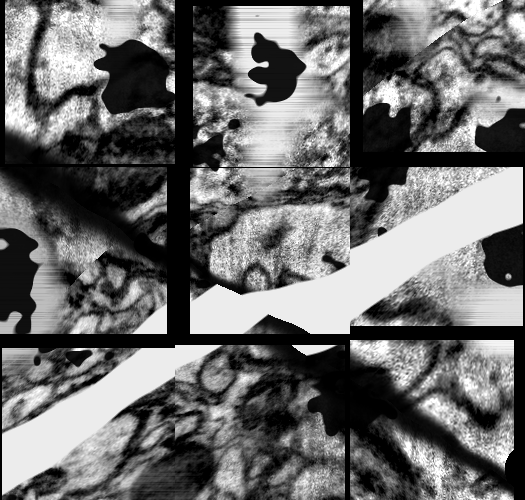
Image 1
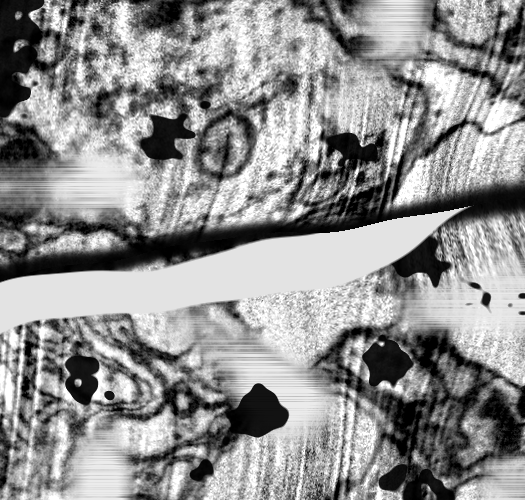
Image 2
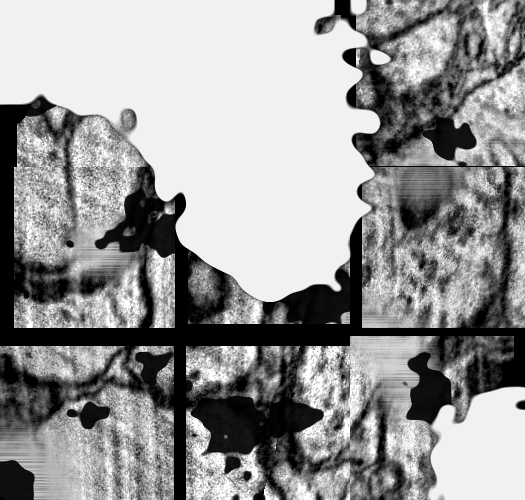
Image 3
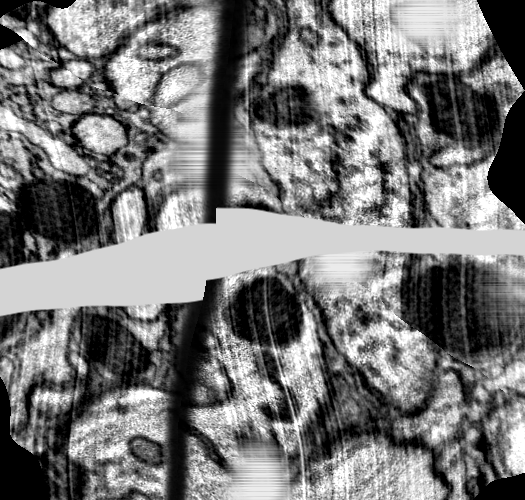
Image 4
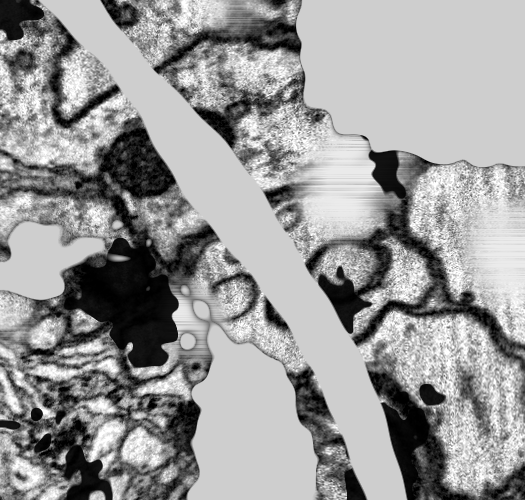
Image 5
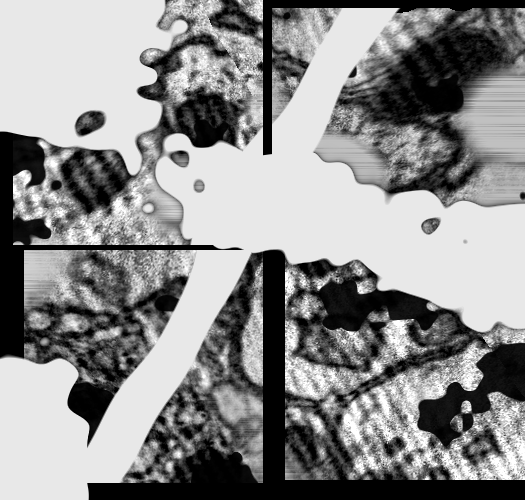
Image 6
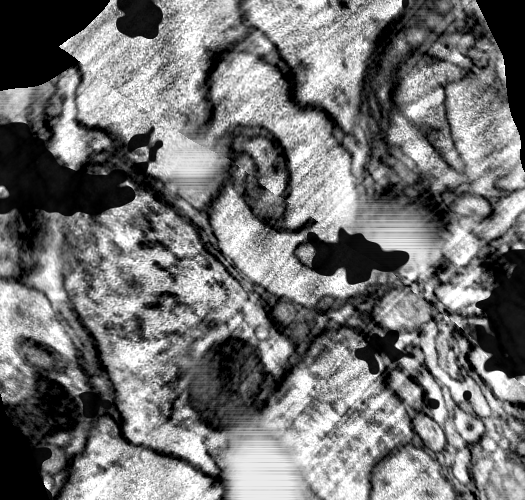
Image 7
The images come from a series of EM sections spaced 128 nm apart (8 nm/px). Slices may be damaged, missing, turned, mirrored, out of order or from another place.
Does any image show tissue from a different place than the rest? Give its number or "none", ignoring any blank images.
none

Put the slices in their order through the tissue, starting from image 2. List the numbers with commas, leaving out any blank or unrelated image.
2, 3, 5, 7, 1, 6, 4

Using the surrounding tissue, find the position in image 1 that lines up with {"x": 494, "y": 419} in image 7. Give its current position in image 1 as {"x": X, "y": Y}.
{"x": 57, "y": 382}

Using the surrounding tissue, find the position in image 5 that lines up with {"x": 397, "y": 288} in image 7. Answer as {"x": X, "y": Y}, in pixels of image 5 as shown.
{"x": 176, "y": 363}

